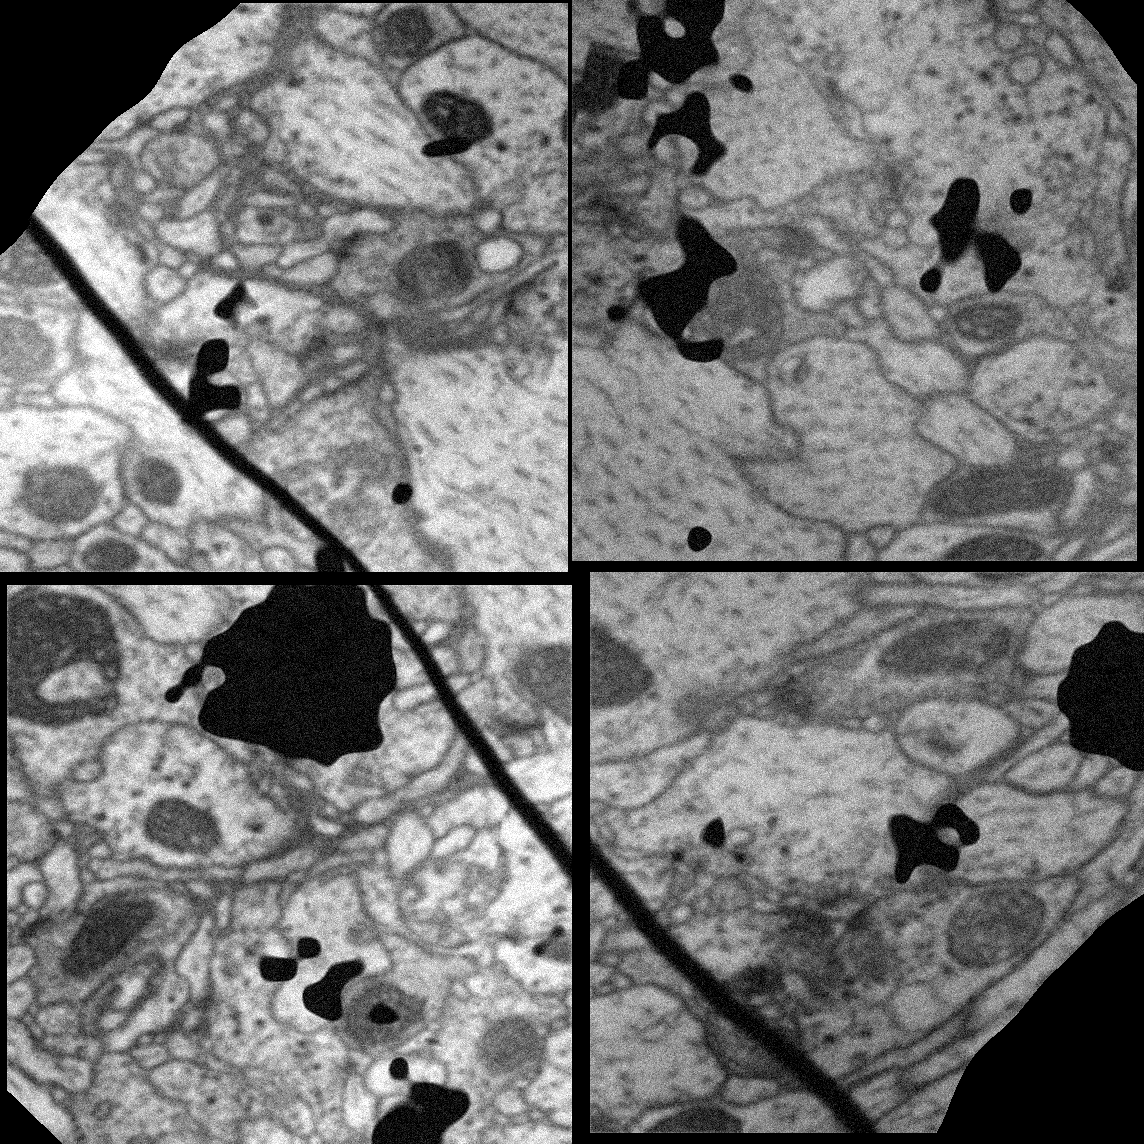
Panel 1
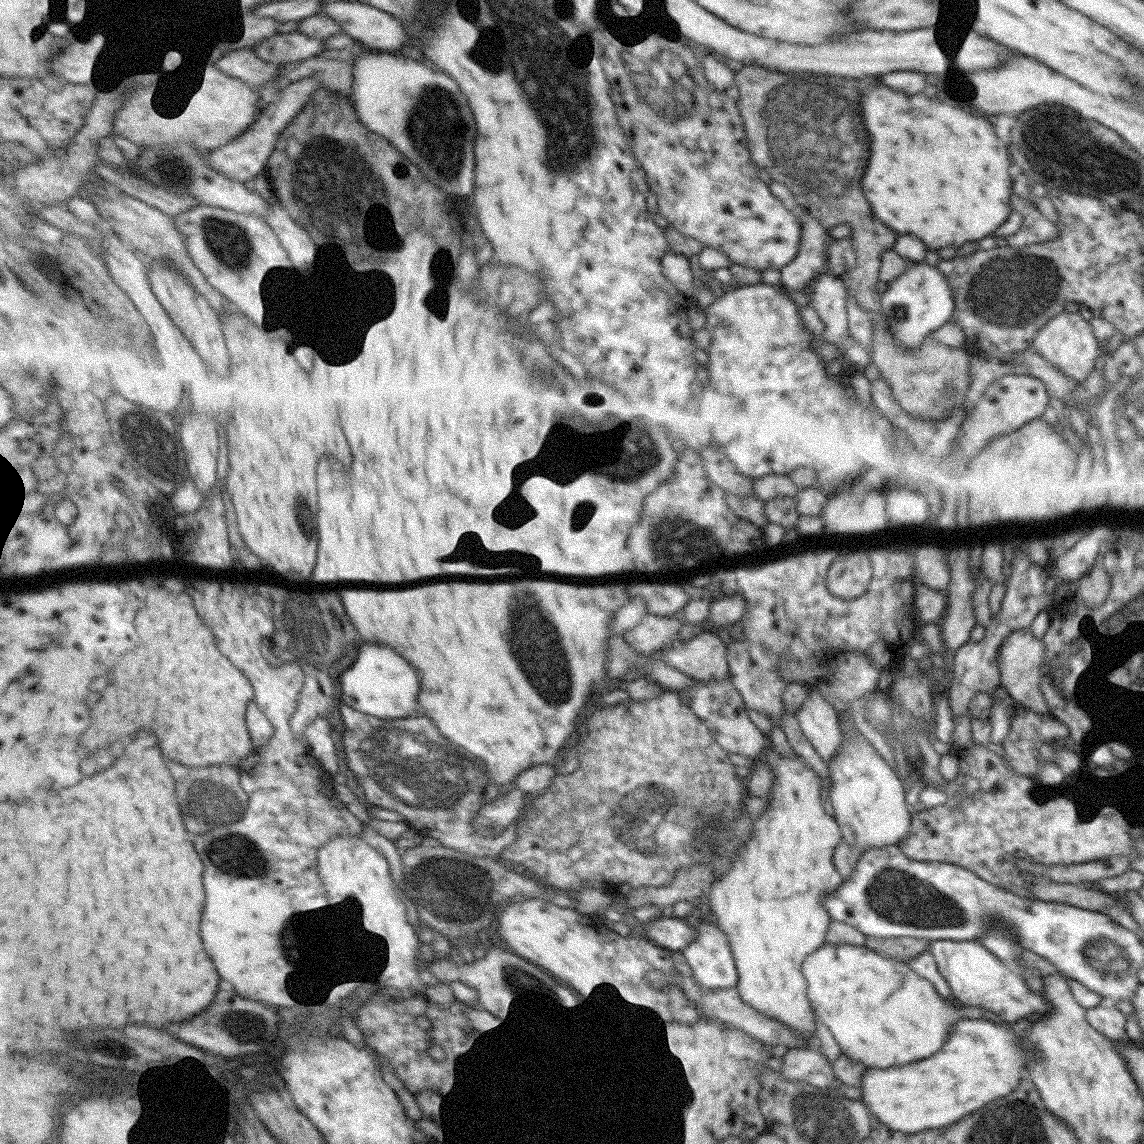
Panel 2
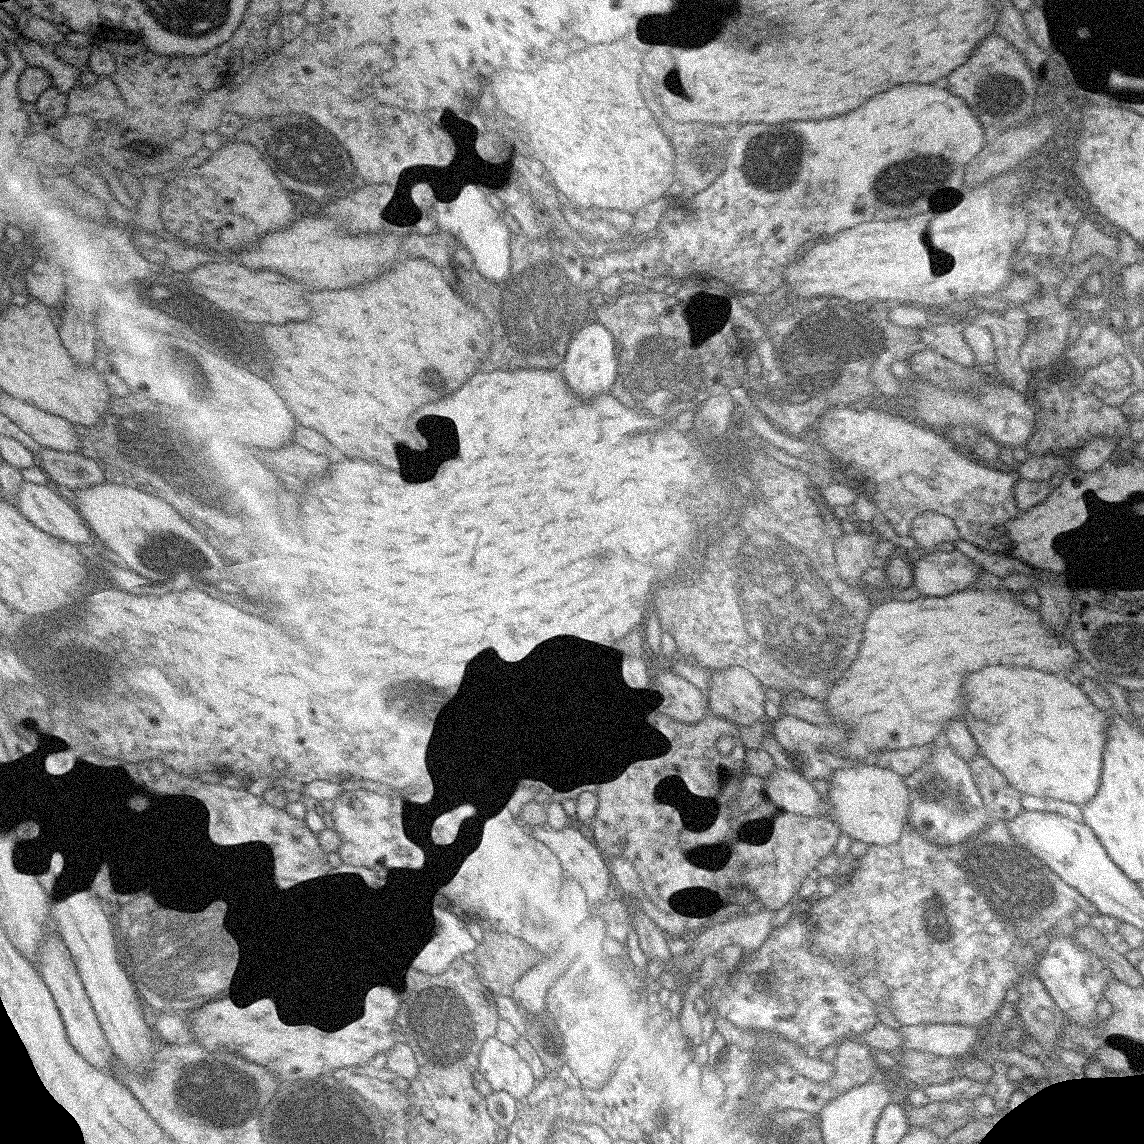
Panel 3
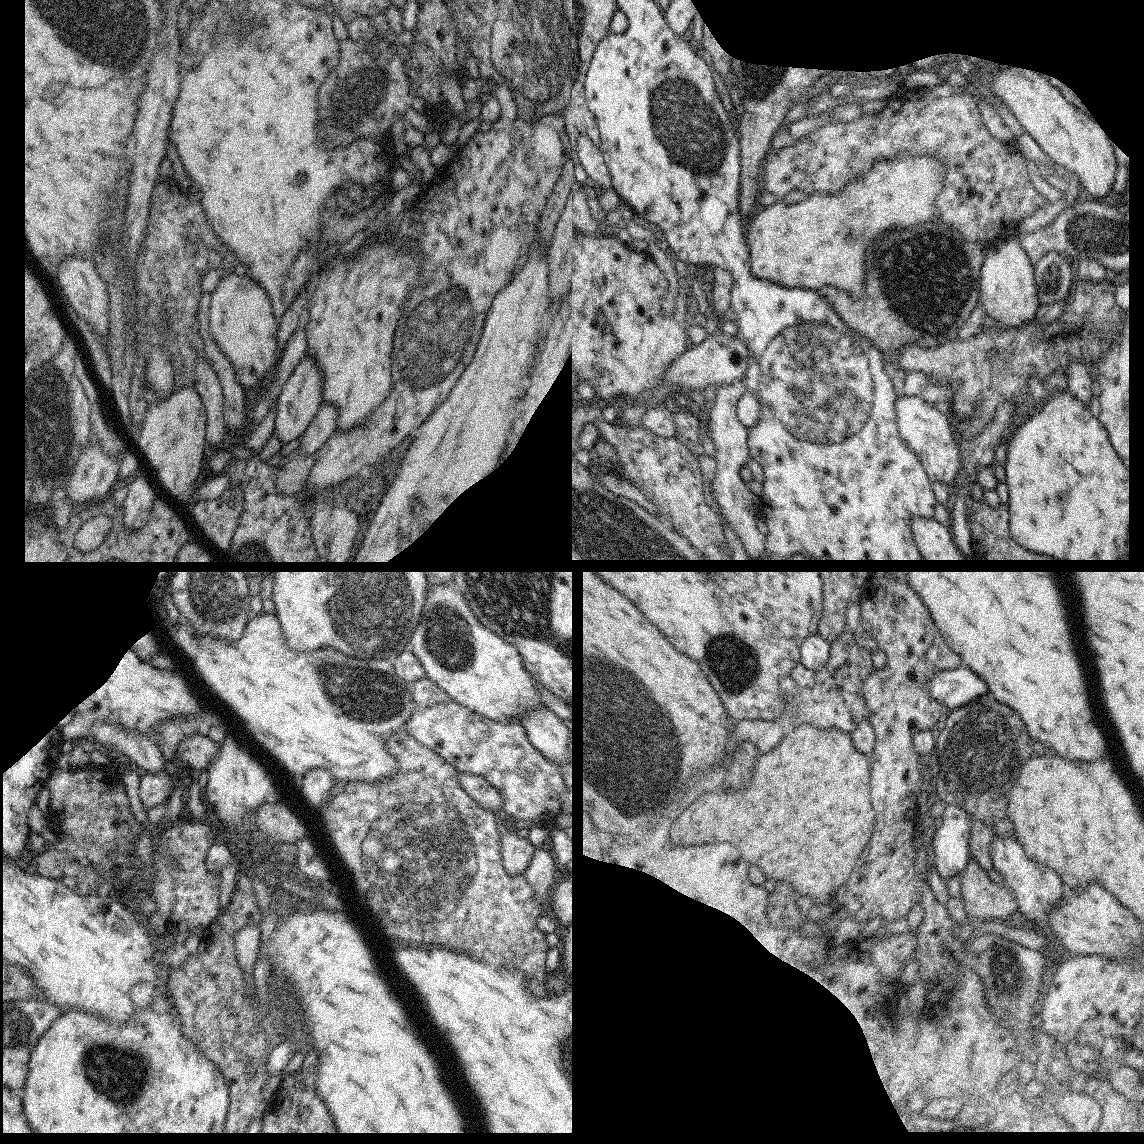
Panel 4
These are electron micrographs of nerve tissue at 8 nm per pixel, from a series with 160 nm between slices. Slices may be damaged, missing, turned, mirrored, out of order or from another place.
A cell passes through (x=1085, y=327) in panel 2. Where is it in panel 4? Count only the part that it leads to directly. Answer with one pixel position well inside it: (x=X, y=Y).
(x=1008, y=284)

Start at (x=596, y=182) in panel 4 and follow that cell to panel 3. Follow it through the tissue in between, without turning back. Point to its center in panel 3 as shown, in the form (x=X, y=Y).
(x=752, y=930)

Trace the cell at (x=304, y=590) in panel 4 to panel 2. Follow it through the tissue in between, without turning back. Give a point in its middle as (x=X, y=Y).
(x=881, y=1012)

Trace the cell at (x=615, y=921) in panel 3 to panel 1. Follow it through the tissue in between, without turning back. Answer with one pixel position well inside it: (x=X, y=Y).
(x=377, y=836)

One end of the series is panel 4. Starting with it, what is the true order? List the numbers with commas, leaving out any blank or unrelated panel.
4, 1, 3, 2

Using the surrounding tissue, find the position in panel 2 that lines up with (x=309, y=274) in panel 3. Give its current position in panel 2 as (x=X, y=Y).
(x=227, y=420)

